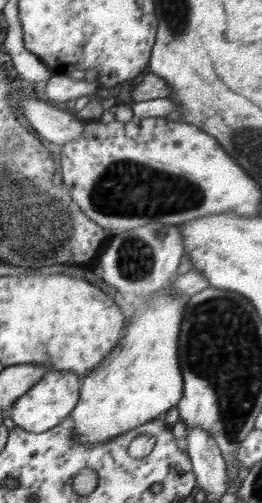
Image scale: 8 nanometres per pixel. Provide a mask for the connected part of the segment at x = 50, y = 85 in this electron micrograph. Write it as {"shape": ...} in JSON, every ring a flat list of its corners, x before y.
{"shape":[[66,74,53,75,46,81,44,98,49,103,59,103,59,106,71,99,78,99,83,95,90,95,94,91,99,91,98,80,88,81,74,79]]}

